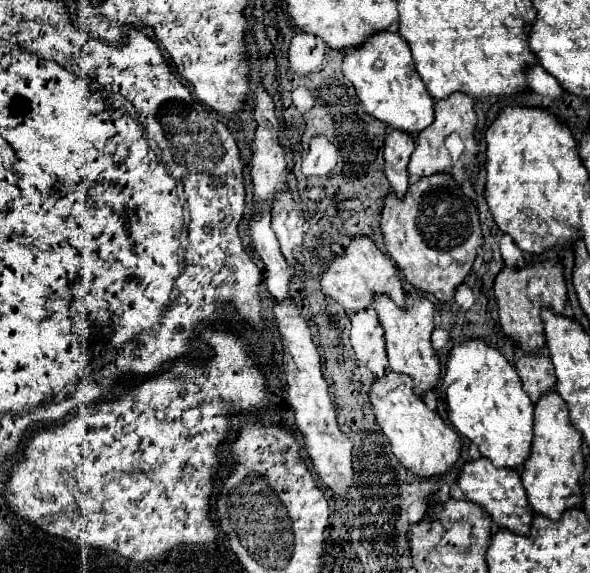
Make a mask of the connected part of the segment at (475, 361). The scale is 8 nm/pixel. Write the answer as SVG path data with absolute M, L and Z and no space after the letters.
M478 338L454 344L448 352L440 394L444 396L448 420L460 435L478 447L482 456L496 466L522 466L530 454L534 404L502 352Z

